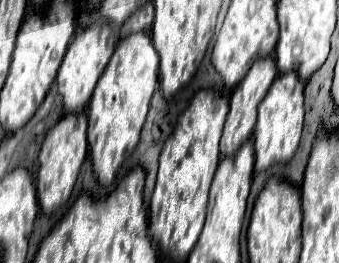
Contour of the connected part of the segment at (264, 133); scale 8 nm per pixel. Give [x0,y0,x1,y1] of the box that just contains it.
[253,73,303,171]

